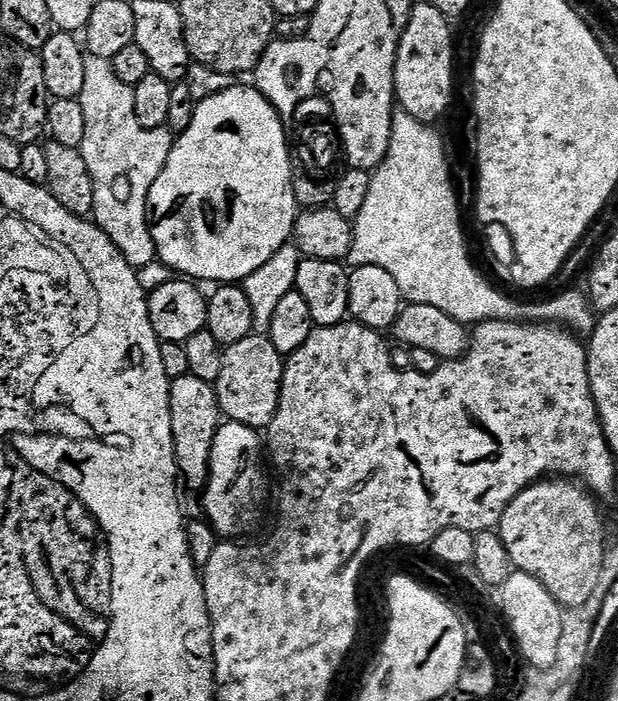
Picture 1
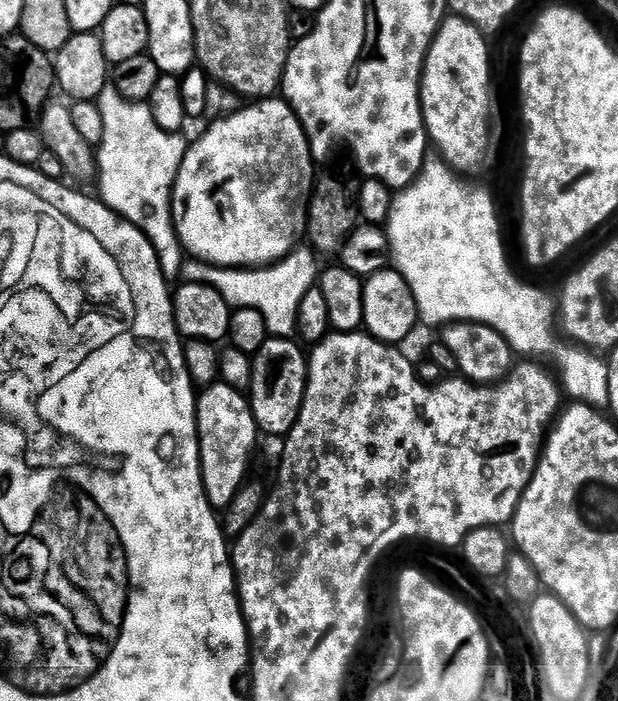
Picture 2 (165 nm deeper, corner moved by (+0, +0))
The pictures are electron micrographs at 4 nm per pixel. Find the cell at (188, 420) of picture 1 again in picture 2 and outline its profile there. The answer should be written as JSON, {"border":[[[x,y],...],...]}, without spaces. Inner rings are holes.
{"border":[[[217,382],[203,389],[196,398],[196,437],[200,443],[200,473],[204,483],[204,496],[214,510],[228,508],[236,500],[244,479],[248,476],[248,463],[256,448],[258,429],[252,406],[241,389]]]}

